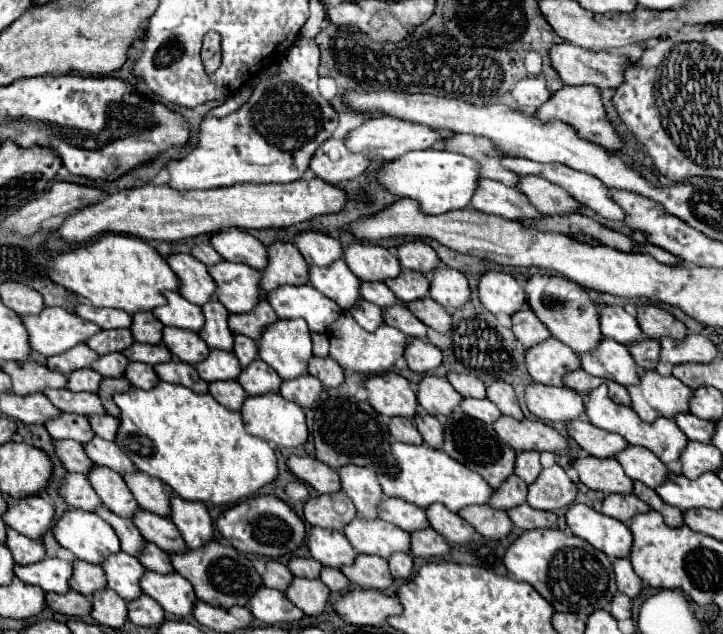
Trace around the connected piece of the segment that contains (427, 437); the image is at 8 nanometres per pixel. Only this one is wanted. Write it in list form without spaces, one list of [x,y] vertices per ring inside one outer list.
[[[419,410],[415,416],[415,426],[419,430],[419,434],[423,436],[425,444],[429,444],[431,448],[441,448],[443,446],[443,426],[439,424],[439,420],[431,414],[427,414],[425,410]]]

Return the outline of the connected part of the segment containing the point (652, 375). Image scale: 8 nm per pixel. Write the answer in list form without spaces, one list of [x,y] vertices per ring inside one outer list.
[[[643,370],[639,384],[627,386],[627,392],[631,396],[631,408],[645,422],[689,412],[691,390],[675,376],[661,376],[657,370]]]

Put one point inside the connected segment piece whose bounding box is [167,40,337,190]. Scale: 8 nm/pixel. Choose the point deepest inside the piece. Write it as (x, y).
(271, 137)

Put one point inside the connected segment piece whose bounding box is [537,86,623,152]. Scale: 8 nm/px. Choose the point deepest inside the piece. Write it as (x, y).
(581, 106)

